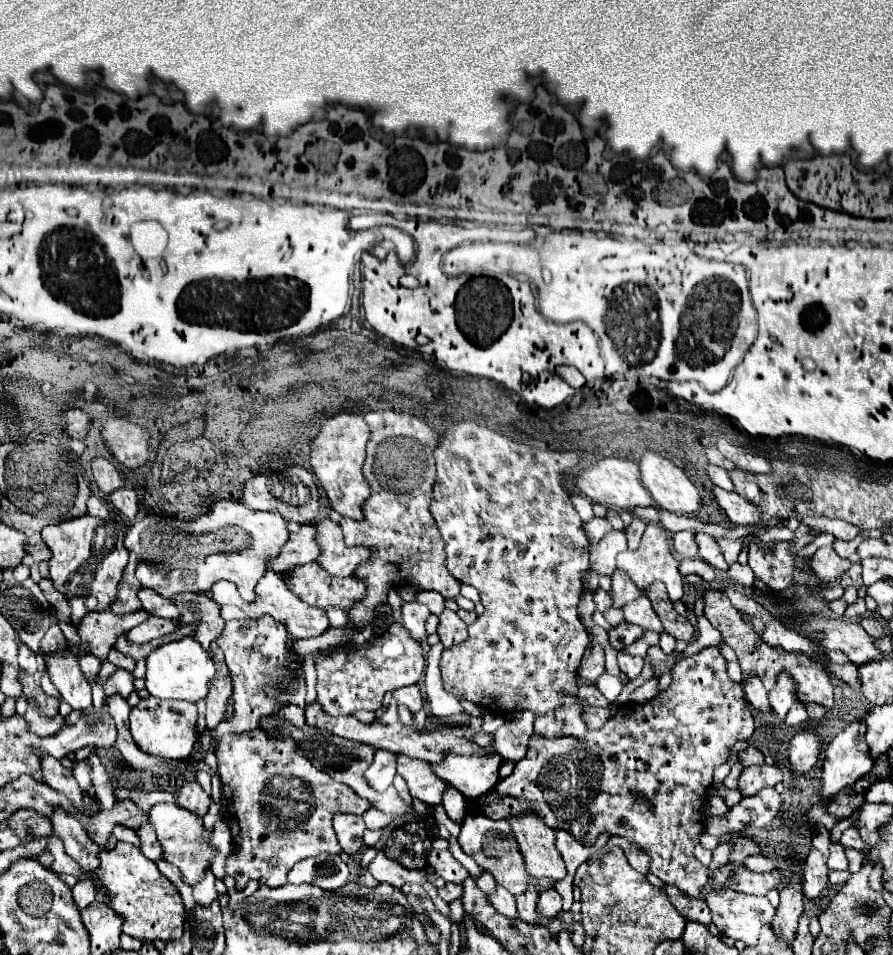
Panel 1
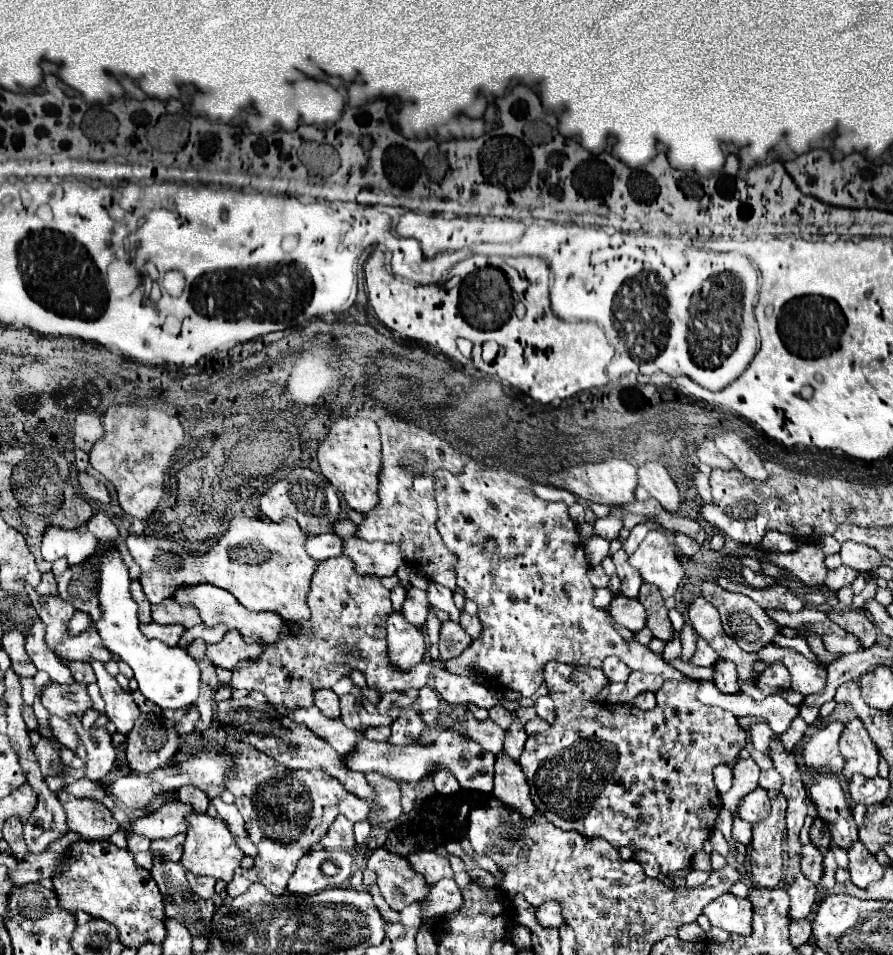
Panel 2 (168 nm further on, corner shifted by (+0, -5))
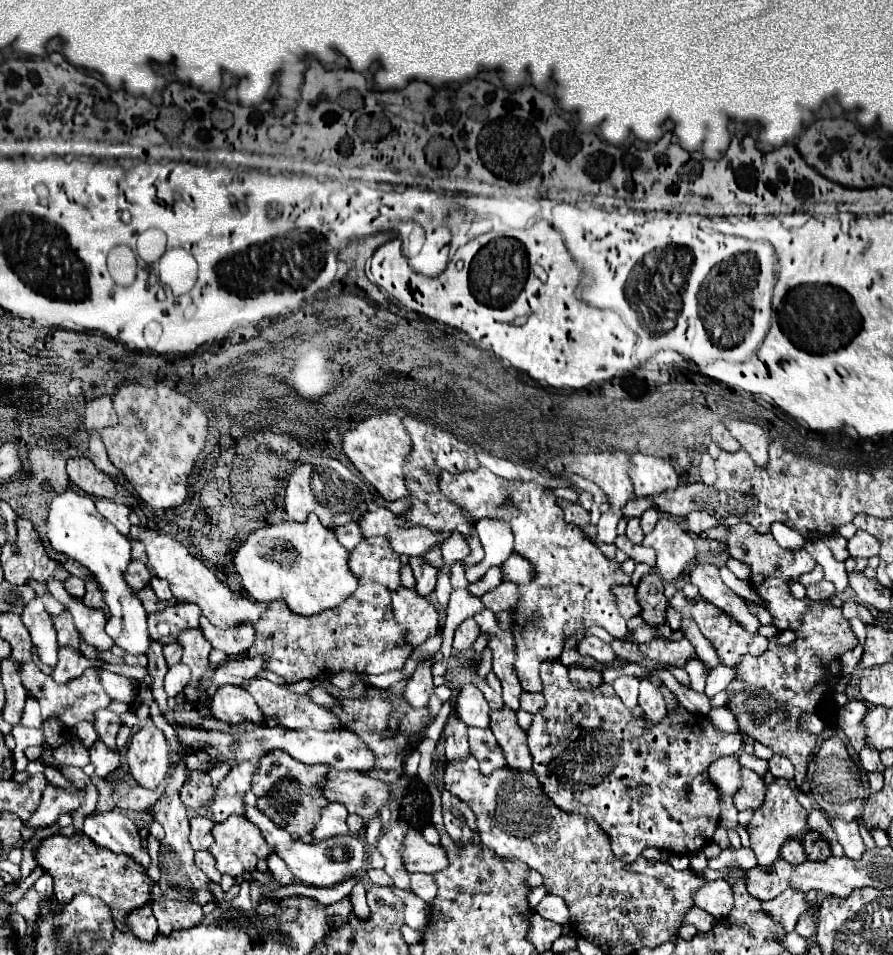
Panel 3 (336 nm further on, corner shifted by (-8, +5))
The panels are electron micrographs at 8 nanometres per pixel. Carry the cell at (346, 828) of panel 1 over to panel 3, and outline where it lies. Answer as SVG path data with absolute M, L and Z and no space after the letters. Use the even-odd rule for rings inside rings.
M338 802L328 804L326 808L322 808L320 810L320 820L312 828L314 840L326 840L326 838L332 838L332 836L348 834L346 816L348 816L348 812Z

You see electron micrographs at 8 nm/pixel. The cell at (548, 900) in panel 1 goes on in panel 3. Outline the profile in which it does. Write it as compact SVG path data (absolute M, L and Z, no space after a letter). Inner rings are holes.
M546 894L544 900L536 906L536 912L546 918L546 920L552 920L556 924L568 924L568 908L566 908L566 902L562 902L560 896L554 896L554 894Z

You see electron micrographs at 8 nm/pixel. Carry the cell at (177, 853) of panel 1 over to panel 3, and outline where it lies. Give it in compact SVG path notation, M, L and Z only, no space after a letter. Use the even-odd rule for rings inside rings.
M236 814L220 824L214 824L212 834L216 842L208 852L216 858L216 870L234 878L246 872L254 872L258 860L268 860L268 856L276 852L276 848L264 840L252 822ZM230 826L236 832L234 840L230 840Z

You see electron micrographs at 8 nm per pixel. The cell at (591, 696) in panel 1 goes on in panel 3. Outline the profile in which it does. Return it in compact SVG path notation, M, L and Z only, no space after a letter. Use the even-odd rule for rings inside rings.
M522 692L520 694L520 708L534 714L536 710L540 710L540 706L544 706L544 698L538 692Z

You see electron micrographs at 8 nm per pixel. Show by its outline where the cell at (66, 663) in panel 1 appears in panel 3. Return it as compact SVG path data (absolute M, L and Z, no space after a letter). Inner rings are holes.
M36 596L32 598L24 612L22 612L22 622L28 628L32 636L32 644L38 648L38 656L44 664L52 666L52 660L58 660L58 644L56 644L56 630L52 626L50 614L46 612L42 598Z

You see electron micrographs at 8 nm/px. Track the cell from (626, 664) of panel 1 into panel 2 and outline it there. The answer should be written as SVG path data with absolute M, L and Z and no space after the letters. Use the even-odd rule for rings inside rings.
M608 656L602 664L602 670L610 682L626 682L630 674L630 668L616 656Z

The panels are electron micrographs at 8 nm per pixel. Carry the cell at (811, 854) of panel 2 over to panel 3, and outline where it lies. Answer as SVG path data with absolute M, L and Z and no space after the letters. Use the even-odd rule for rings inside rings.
M790 840L780 848L780 858L790 862L790 864L800 864L806 860L804 848L800 846L800 840Z

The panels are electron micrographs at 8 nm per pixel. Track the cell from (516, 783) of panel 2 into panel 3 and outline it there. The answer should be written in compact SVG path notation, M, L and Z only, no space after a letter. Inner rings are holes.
M504 706L502 710L490 712L490 730L502 746L512 770L532 770L532 756L526 746L526 732L518 728L514 710Z

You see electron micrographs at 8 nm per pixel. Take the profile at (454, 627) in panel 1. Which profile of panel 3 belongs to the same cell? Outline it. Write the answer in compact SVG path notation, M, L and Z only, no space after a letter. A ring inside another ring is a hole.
M466 618L454 632L454 650L468 650L472 648L474 640L478 638L480 628L474 622L474 618Z

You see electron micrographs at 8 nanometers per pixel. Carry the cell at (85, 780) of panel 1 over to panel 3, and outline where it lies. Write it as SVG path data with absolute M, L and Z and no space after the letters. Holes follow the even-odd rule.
M98 710L96 720L94 720L94 728L96 728L98 736L104 740L104 744L114 750L116 748L116 734L122 728L120 716L110 710Z

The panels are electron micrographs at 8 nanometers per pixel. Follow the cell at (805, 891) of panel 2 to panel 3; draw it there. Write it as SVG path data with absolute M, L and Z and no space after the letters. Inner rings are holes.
M786 890L778 898L762 902L762 912L770 914L772 920L784 928L784 932L792 932L798 922L798 916L812 908L804 902L804 896L806 894L796 894L796 890Z

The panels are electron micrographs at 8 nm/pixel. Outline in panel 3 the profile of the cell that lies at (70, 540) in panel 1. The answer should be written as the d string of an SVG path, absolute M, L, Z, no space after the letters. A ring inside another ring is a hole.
M88 580L88 582L86 582L84 604L86 604L88 608L96 608L96 610L104 610L104 608L106 608L106 604L104 604L104 600L102 600L102 594L100 594L100 590L98 590L98 586L96 586L94 580Z

